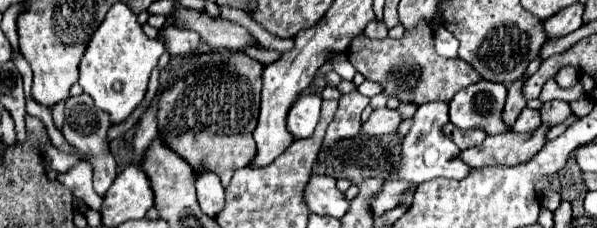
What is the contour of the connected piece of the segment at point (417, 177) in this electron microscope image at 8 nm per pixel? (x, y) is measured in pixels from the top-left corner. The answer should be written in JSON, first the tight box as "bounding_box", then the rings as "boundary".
{"bounding_box":[386,102,474,184],"boundary":[[[448,102],[422,104],[414,114],[412,130],[404,136],[402,142],[402,166],[398,168],[398,174],[390,174],[386,182],[406,180],[406,182],[420,184],[430,178],[454,178],[454,180],[466,178],[474,168],[470,168],[460,158],[460,148],[442,134],[442,126],[446,122],[448,122]]]}

